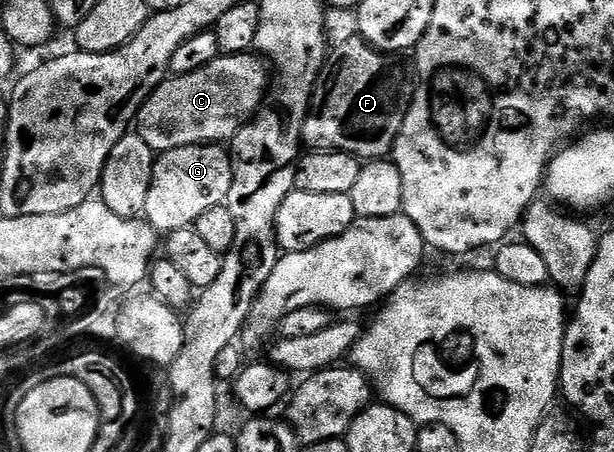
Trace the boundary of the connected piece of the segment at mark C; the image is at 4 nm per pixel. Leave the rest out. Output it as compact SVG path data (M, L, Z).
M257 53L228 54L196 72L167 77L151 92L136 119L136 132L155 152L175 150L185 146L208 146L229 143L238 130L253 118L268 93L272 81L267 63Z

